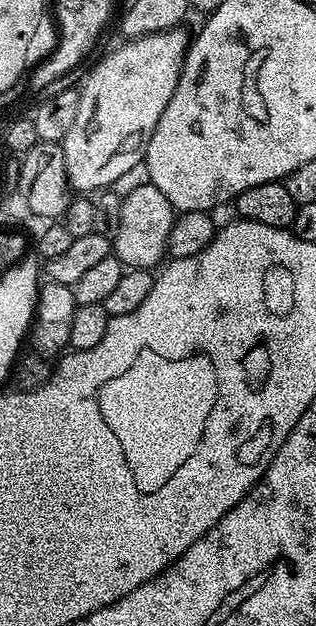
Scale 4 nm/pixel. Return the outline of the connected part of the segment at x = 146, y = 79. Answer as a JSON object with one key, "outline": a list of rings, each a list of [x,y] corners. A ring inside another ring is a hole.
{"outline":[[[176,27],[144,37],[124,40],[124,45],[107,53],[91,69],[79,89],[77,115],[73,127],[62,139],[64,171],[72,190],[83,195],[106,190],[129,167],[144,160],[147,140],[161,119],[161,111],[169,107],[177,87],[179,73],[187,54],[189,33]]]}

